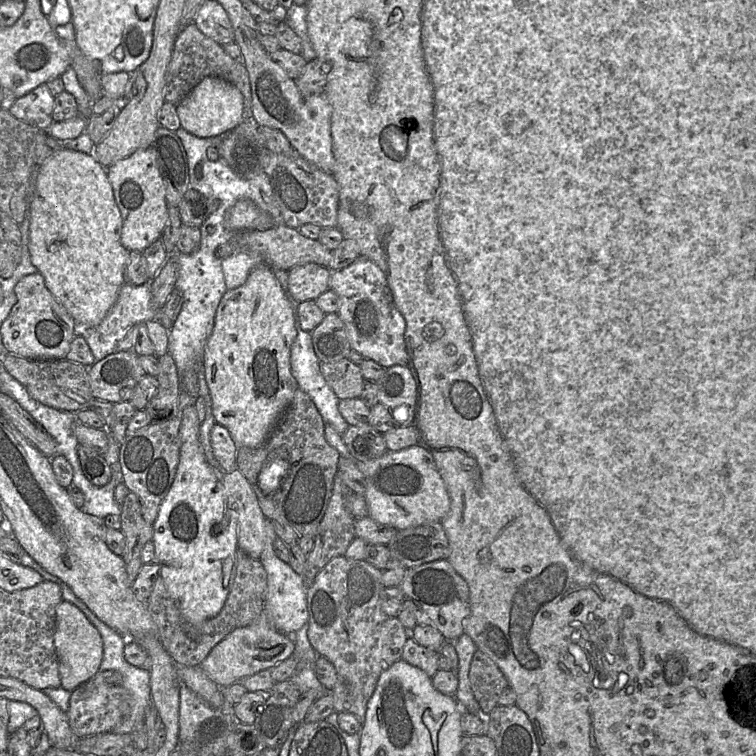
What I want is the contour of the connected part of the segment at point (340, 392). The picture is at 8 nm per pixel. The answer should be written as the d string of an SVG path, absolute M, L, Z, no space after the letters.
M349 358L320 364L322 375L340 400L360 397L365 383L360 366Z

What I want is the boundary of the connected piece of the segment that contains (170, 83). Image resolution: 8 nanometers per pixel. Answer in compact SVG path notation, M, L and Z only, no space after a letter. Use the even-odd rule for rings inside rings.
M194 22L179 31L165 76L164 100L177 106L205 77L216 76L235 85L243 96L243 119L252 116L252 92L249 75L244 64L236 62L223 47L205 36Z

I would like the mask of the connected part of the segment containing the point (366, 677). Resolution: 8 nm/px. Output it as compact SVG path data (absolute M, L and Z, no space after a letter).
M343 556L333 558L316 576L313 584L307 589L307 603L309 614L308 638L318 655L326 657L336 668L337 681L332 689L334 698L334 708L337 712L349 712L354 714L361 723L365 721L368 701L375 691L377 681L383 671L388 669L393 663L402 658L404 645L411 633L404 627L398 617L390 617L381 609L380 592L384 588L381 581L381 571L366 560L351 560Z

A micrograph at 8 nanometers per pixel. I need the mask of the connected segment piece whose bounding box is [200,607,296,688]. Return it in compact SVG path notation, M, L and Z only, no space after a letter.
M264 607L262 614L253 623L245 627L236 628L226 638L219 642L201 663L200 667L220 688L225 688L236 681L243 680L248 676L258 673L259 671L272 668L278 663L283 662L293 655L295 647L295 643L288 639L286 634L277 631L270 623L265 615Z

